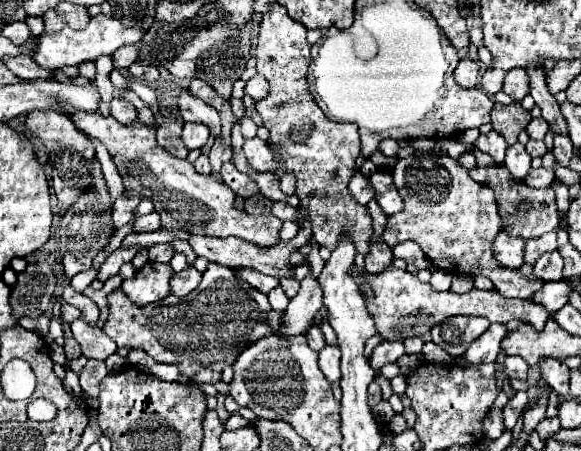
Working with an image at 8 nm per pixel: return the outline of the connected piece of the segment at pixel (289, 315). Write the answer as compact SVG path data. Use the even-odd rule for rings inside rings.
M310 274L300 282L300 290L298 294L290 300L286 314L280 322L280 330L276 336L288 338L288 336L296 336L296 334L304 334L306 328L312 324L314 316L318 314L318 310L322 308L320 302L320 284L318 280L314 280Z

